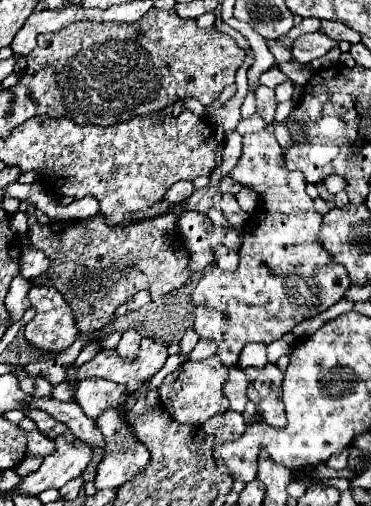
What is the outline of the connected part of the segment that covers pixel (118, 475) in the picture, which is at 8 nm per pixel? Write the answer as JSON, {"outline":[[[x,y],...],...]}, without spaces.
{"outline":[[[105,412],[105,416],[97,418],[97,424],[107,442],[107,454],[103,456],[103,460],[97,466],[95,488],[97,490],[119,488],[121,484],[125,484],[129,478],[137,476],[137,472],[141,472],[145,468],[145,464],[149,462],[149,450],[145,448],[143,442],[139,442],[137,436],[122,421],[121,412]]]}

